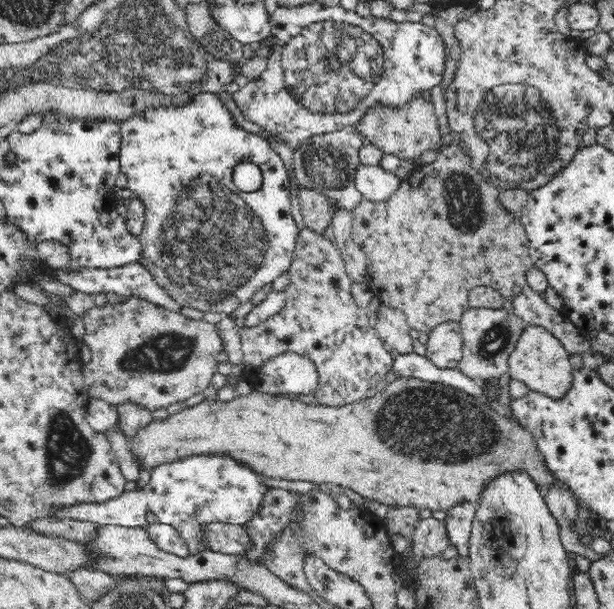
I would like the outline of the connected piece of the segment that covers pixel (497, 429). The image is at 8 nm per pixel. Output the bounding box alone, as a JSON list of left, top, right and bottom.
[127,377,564,511]

